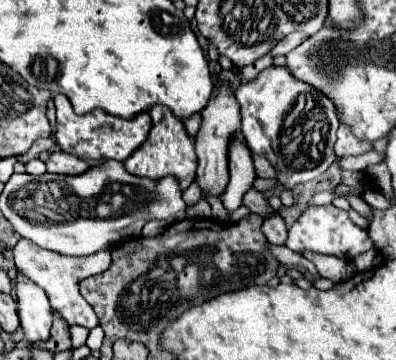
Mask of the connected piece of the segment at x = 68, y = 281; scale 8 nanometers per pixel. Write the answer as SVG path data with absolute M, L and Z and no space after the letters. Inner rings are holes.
M20 240L16 244L16 268L20 274L24 274L26 278L30 278L36 286L40 286L52 308L54 310L60 310L60 316L72 326L72 324L80 324L80 326L86 326L86 328L94 328L98 326L98 316L96 312L92 310L92 306L80 296L78 292L78 280L82 278L88 278L92 274L100 274L104 272L104 268L108 268L111 264L111 251L100 250L92 256L66 256L66 254L58 254L58 252L50 252L50 250L44 250L40 246L36 246L34 242L28 242L28 240Z

